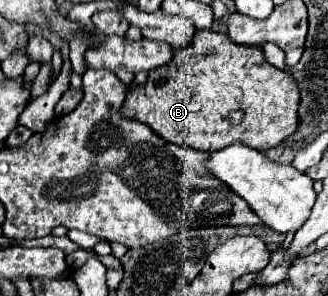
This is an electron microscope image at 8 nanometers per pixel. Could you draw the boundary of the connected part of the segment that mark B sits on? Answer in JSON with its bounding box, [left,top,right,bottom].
[121,30,299,152]

